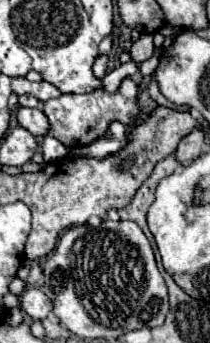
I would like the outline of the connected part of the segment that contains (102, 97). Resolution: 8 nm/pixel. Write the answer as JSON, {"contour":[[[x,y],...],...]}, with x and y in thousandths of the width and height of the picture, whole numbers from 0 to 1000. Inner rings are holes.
{"contour":[[[590,230],[552,271],[514,271],[505,259],[457,259],[448,271],[295,277],[276,289],[229,289],[210,300],[210,329],[238,359],[238,388],[305,423],[362,429],[362,423],[419,423],[429,411],[467,405],[514,376],[524,353],[562,347],[600,370],[619,370],[657,341],[648,277],[657,277],[648,242],[629,230]]]}

